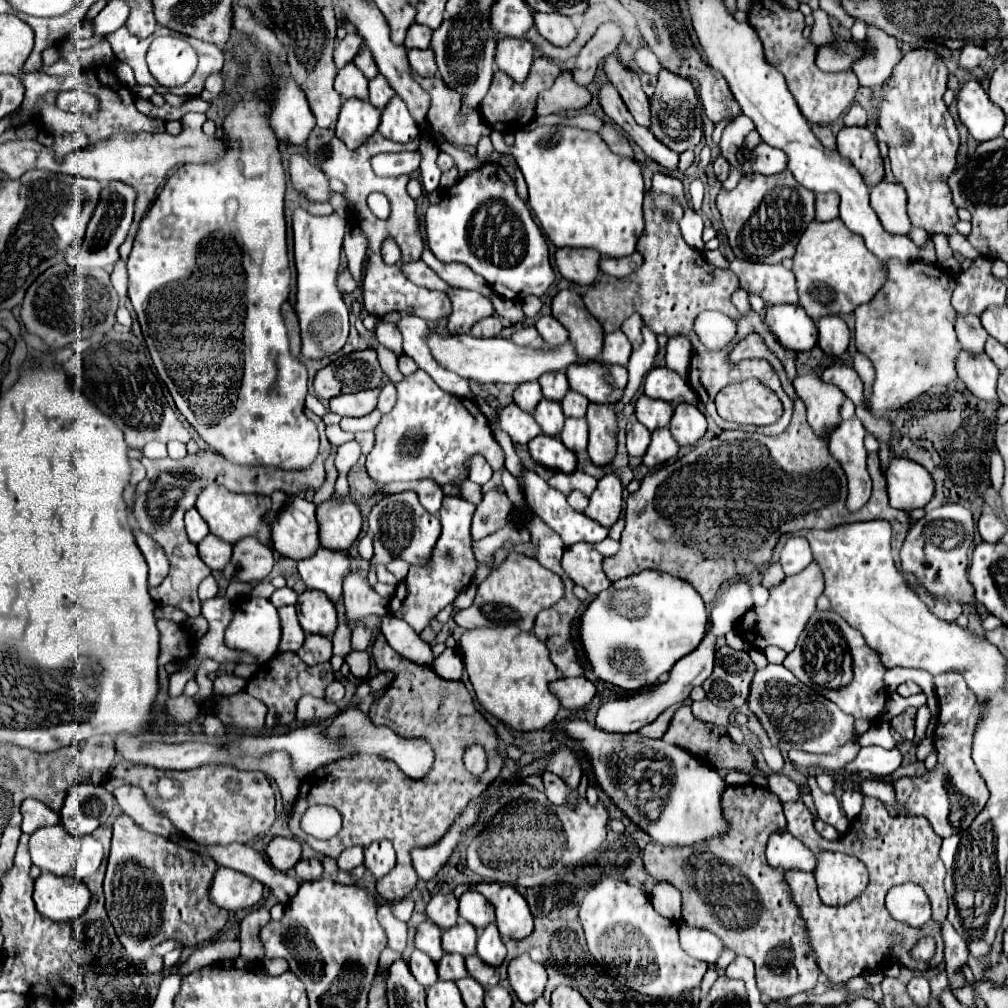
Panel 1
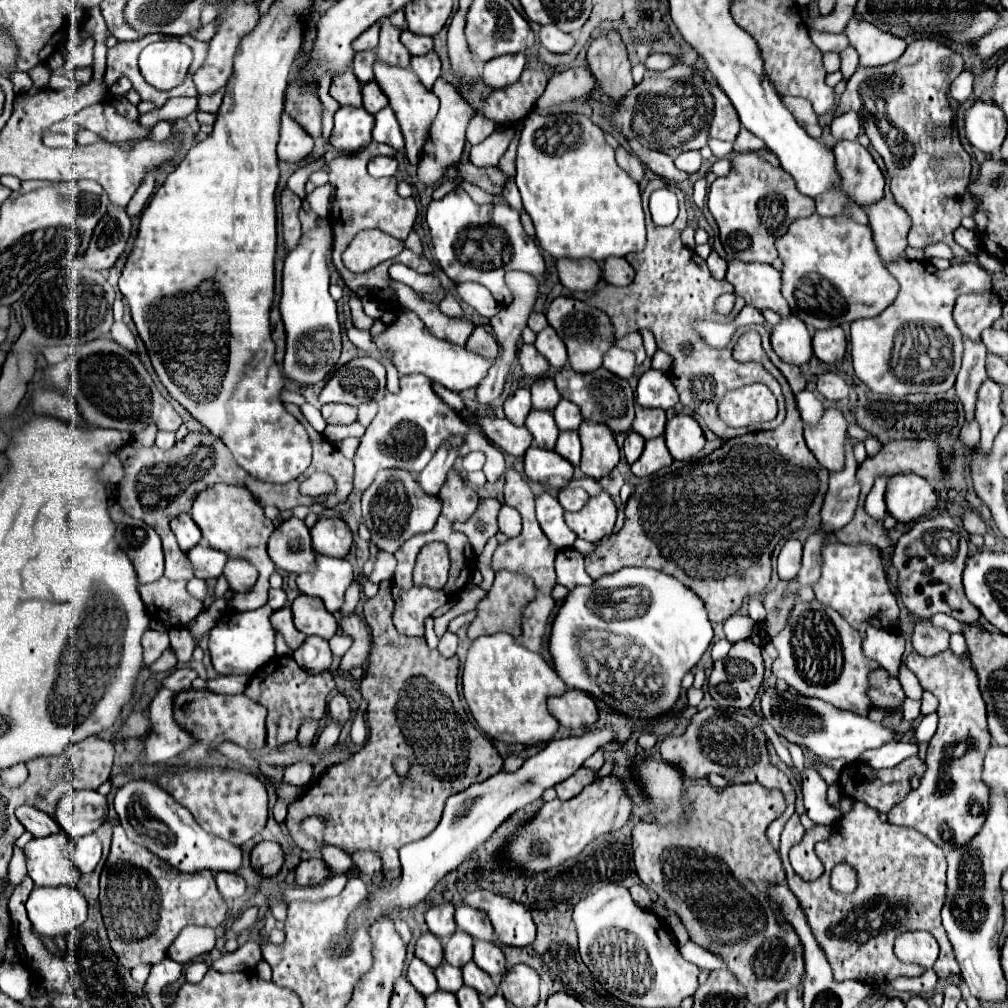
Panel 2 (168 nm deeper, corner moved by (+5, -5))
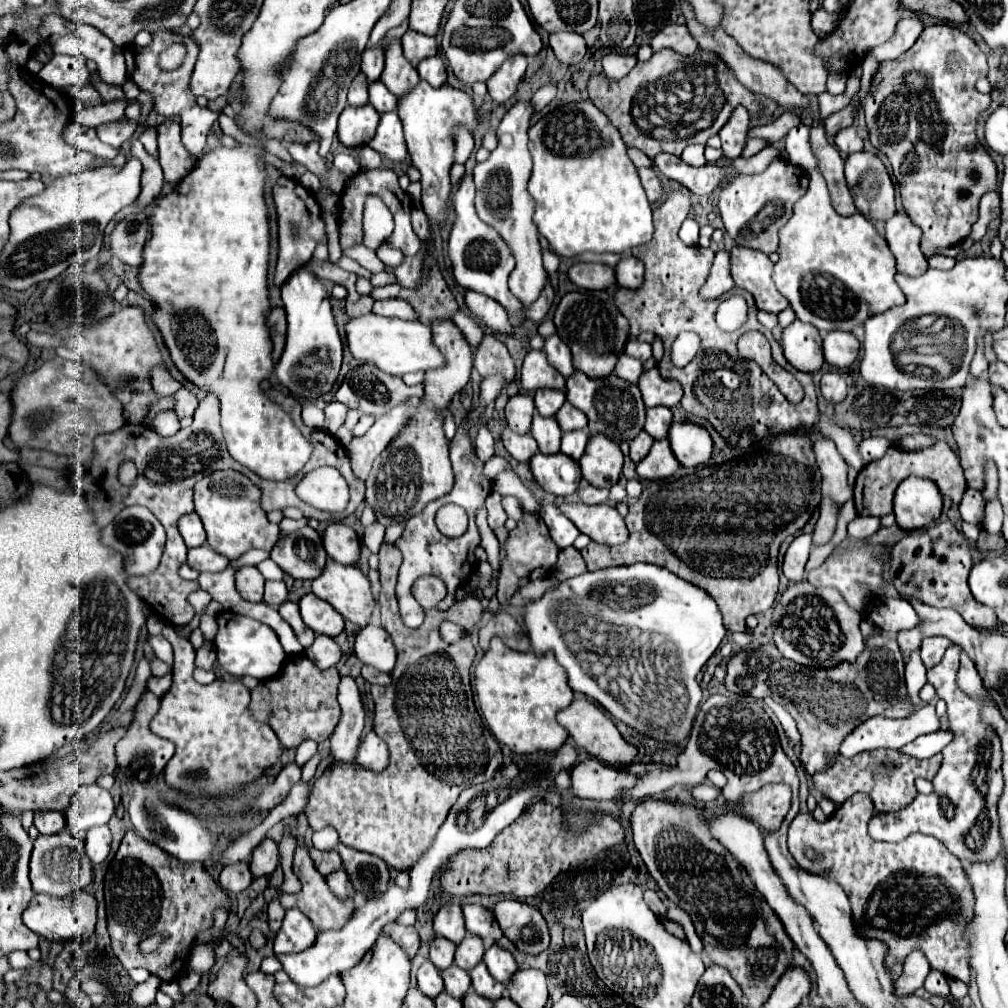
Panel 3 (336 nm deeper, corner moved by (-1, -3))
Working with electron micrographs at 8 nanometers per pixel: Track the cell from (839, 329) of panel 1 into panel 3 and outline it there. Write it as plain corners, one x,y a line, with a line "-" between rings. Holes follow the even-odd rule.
831,330
823,336
823,354
831,366
845,368
859,354
859,340
851,332

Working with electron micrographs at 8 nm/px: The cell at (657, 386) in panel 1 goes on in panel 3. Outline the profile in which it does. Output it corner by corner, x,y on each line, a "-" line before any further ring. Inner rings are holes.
651,368
641,374
639,388
643,392
643,402
647,408
651,408
651,406
673,408
675,404
679,404
679,400
683,396
681,384
661,378
657,368

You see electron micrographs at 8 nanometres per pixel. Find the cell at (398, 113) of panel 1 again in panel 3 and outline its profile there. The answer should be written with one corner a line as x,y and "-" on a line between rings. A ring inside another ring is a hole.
387,112
381,116
375,138
369,142
373,150
387,156
393,162
403,162
407,156
407,144
403,138
403,128
397,112

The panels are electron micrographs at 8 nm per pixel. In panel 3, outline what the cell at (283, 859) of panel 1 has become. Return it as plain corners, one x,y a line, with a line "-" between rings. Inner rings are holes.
265,838
255,850
253,850
253,876
269,876
279,866
279,848
277,842
271,838

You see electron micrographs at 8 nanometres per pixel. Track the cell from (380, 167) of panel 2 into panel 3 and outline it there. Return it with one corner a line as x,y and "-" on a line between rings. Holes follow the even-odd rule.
365,146
359,152
359,164
361,164
361,168
381,168
383,160
381,160
381,154
379,152
375,152
373,148

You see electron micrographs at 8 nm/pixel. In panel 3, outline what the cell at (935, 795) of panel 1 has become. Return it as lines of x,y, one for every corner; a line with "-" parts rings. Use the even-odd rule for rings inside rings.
951,646
943,660
927,670
929,684
935,686
937,696
947,702
949,732
953,740
943,748
943,764
933,778
931,794
917,794
915,800
901,812
875,814
869,822
869,834
877,842
899,842
913,832
929,834
941,840
963,864
995,858
1001,850
997,800
1003,790
1001,774
1001,742
995,728
981,720
985,702
965,694
957,686
959,646

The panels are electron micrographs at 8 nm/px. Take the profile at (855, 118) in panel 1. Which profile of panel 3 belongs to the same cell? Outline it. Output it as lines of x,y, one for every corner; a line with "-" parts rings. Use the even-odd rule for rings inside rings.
849,126
849,128
843,128
843,130
837,132
835,146
841,150
843,156
847,156
847,154
863,150
863,140
861,140
859,132
853,126

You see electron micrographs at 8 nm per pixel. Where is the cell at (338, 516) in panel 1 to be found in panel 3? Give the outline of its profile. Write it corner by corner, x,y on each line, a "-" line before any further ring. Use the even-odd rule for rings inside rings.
341,522
329,524
323,532
323,546
327,554
341,564
355,564
359,558
359,536
351,526

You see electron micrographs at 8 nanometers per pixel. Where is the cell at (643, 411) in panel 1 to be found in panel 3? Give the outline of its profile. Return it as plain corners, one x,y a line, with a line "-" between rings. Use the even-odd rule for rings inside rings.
655,406
655,408
647,408
647,420
645,420
645,430
655,438
661,440
667,436
667,430
671,426
673,414
669,408
665,406

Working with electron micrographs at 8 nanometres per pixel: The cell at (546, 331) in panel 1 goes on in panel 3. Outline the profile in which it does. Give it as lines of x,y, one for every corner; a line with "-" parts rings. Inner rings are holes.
557,334
545,338
545,348
543,348
543,350
545,350
547,358
549,358
549,364
551,364
555,370
559,370
565,378
567,378
569,374
573,374
571,350
567,348
567,344
565,344

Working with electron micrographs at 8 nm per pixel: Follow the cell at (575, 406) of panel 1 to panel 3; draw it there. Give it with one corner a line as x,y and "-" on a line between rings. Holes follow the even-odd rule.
565,402
561,406
561,410
555,414
559,426
563,432
571,432
571,430
583,430
587,426
587,418
585,414
581,414
581,410
577,410
575,406
571,406
569,402

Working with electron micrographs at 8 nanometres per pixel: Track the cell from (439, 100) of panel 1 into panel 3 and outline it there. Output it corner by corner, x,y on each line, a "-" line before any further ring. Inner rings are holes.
455,126
451,136
453,136
453,144
455,144
455,154
453,154
455,164
465,164
473,152
473,136
469,134
469,130
465,126

